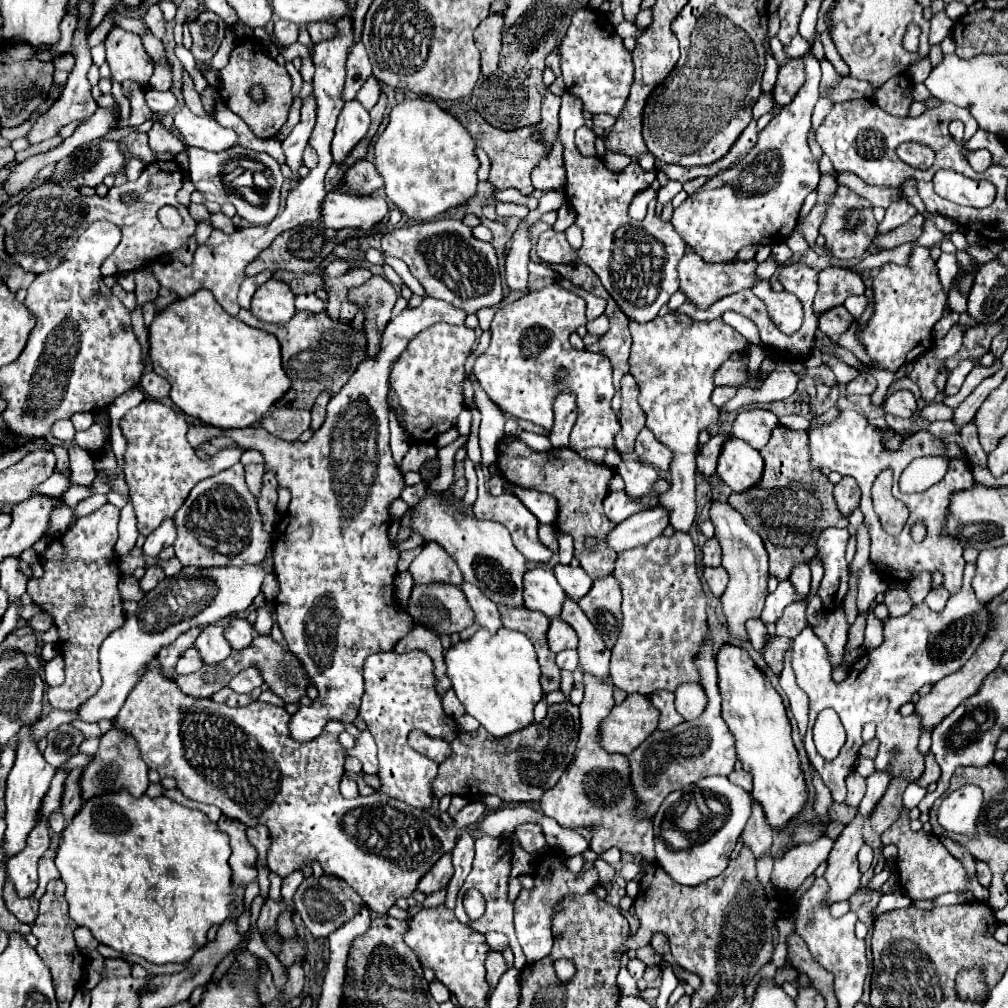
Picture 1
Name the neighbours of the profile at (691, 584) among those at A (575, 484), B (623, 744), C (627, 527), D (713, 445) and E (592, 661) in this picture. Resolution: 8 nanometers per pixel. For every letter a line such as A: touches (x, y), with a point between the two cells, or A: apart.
A: touches (614, 563)
B: touches (639, 694)
C: touches (639, 545)
D: apart
E: touches (609, 663)

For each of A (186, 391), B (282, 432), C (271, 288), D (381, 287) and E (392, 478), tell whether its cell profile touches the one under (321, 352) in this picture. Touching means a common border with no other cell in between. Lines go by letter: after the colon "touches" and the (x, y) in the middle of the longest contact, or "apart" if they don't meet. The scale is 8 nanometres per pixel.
A: touches (281, 361)
B: touches (293, 407)
C: touches (279, 323)
D: touches (366, 340)
E: touches (350, 376)

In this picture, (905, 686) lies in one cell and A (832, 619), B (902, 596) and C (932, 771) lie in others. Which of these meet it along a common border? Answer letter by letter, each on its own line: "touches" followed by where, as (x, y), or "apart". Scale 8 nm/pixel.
A: touches (823, 645)
B: touches (902, 615)
C: touches (924, 769)

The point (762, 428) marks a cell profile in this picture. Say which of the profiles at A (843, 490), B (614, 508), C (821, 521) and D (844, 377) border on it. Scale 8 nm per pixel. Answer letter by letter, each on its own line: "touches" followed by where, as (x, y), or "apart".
A: apart
B: apart
C: touches (769, 436)
D: apart

